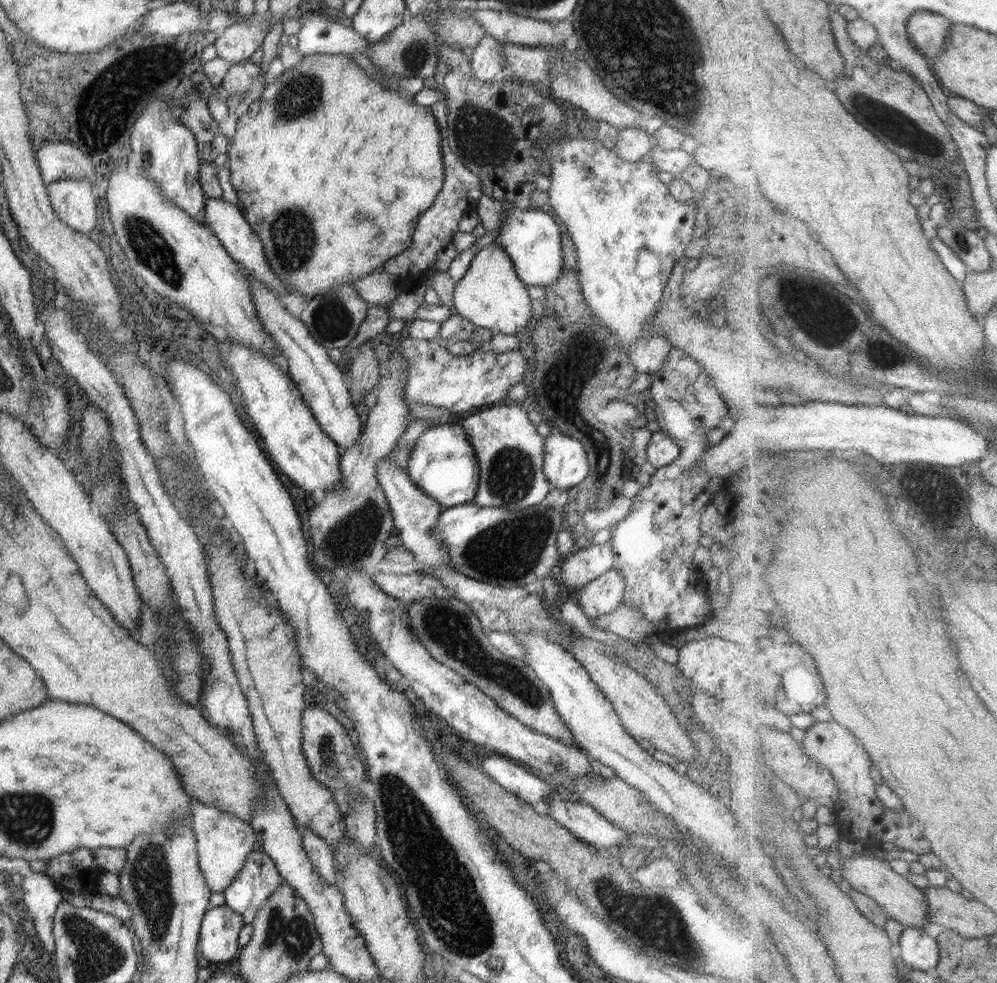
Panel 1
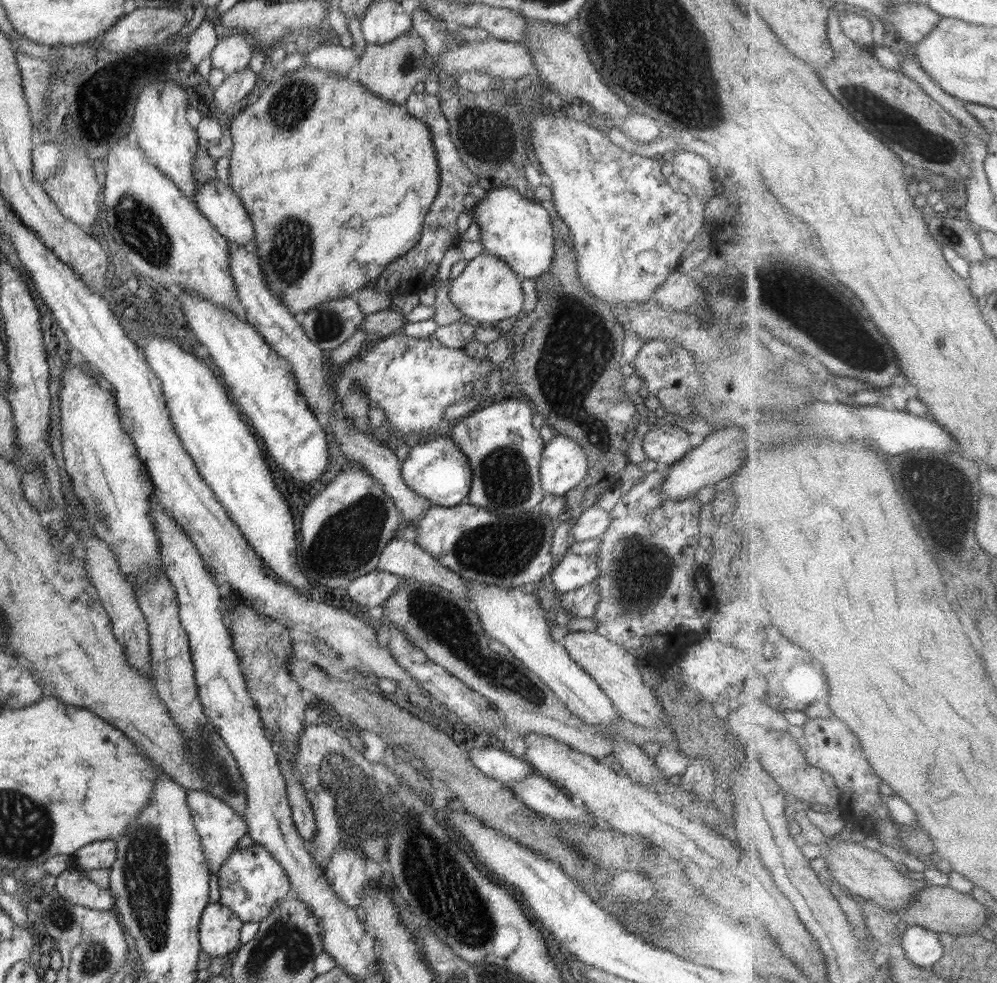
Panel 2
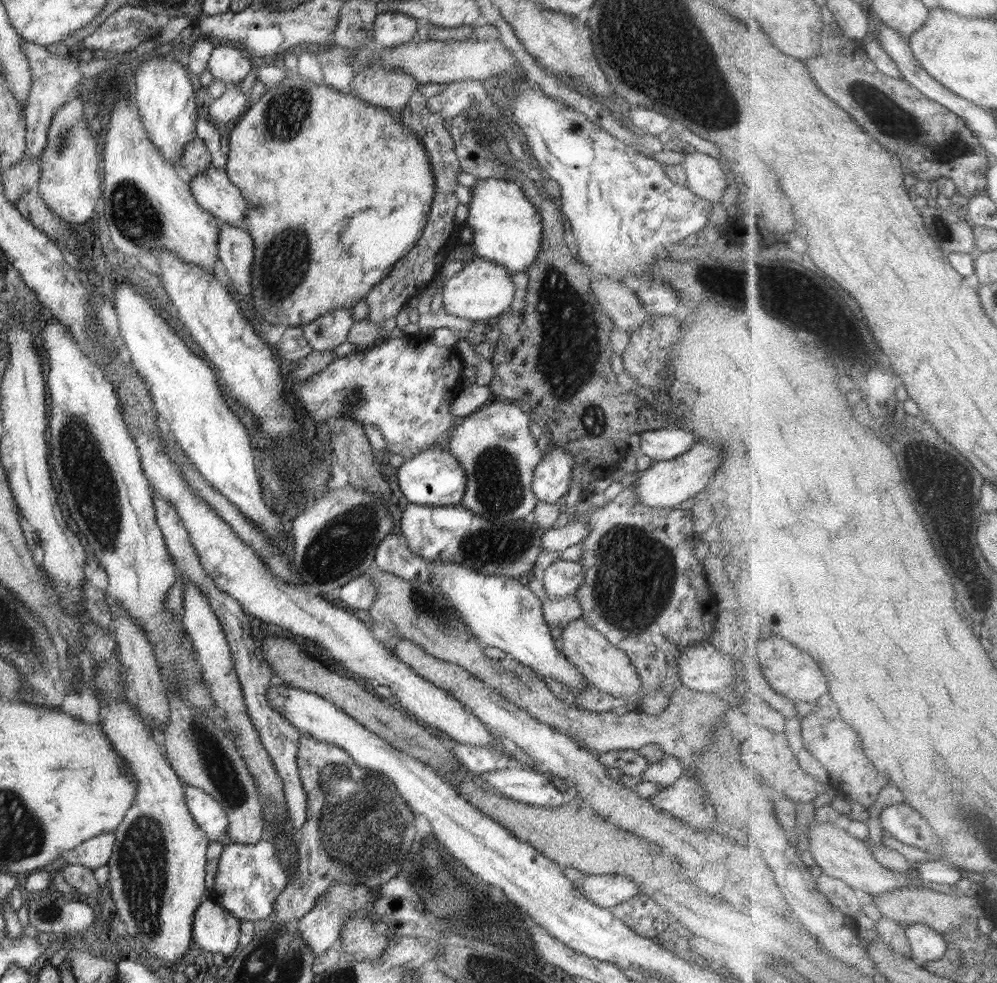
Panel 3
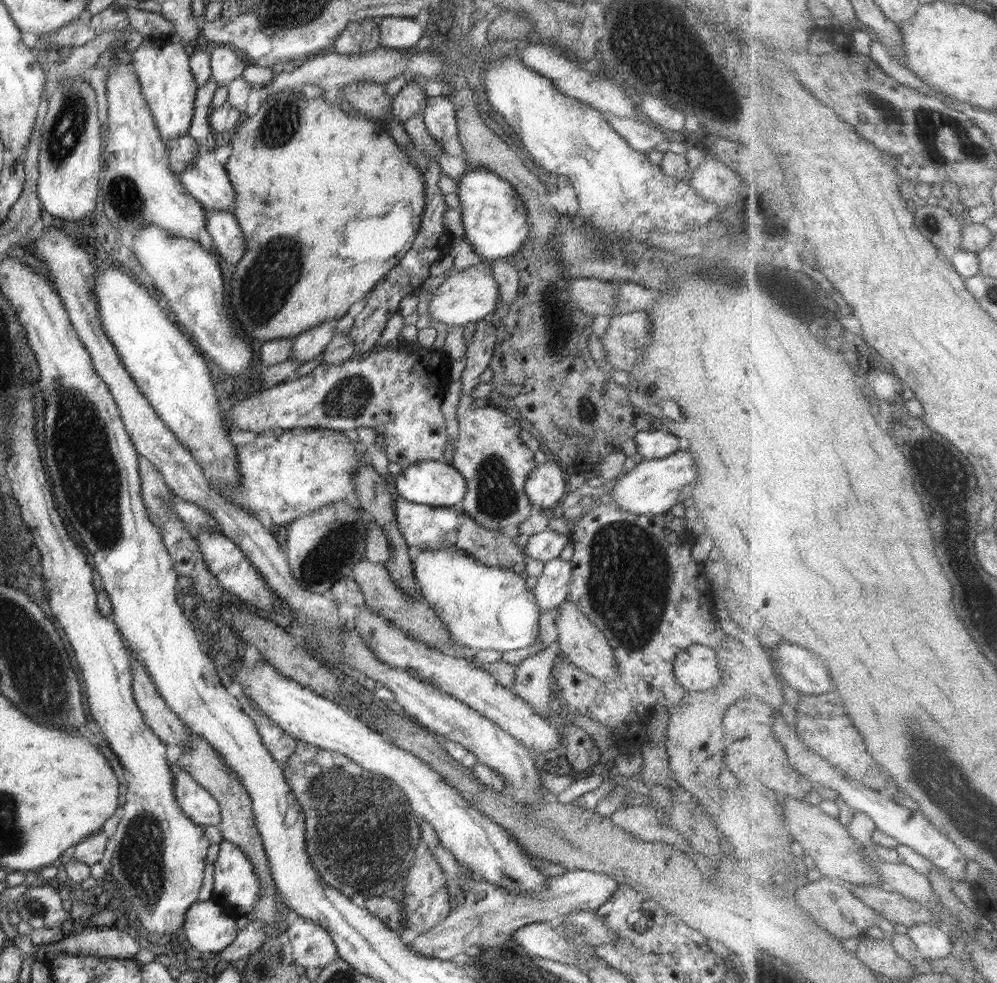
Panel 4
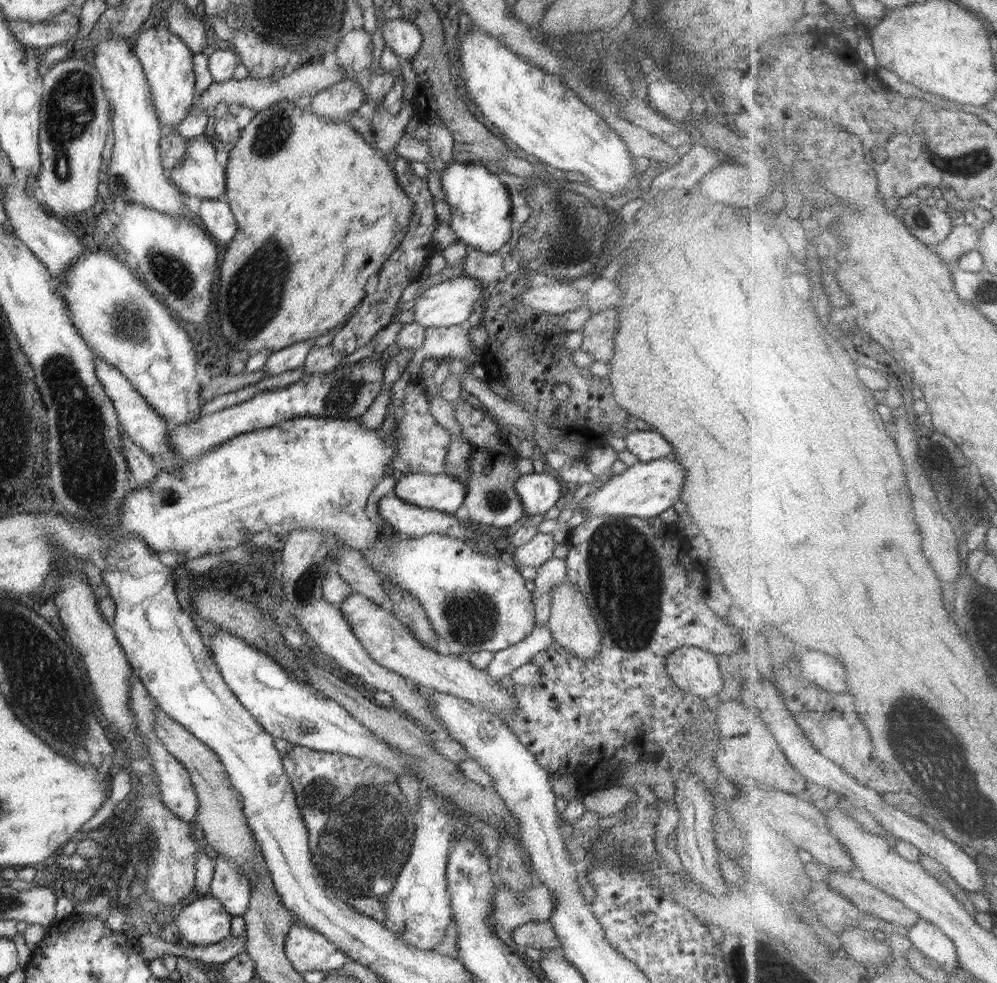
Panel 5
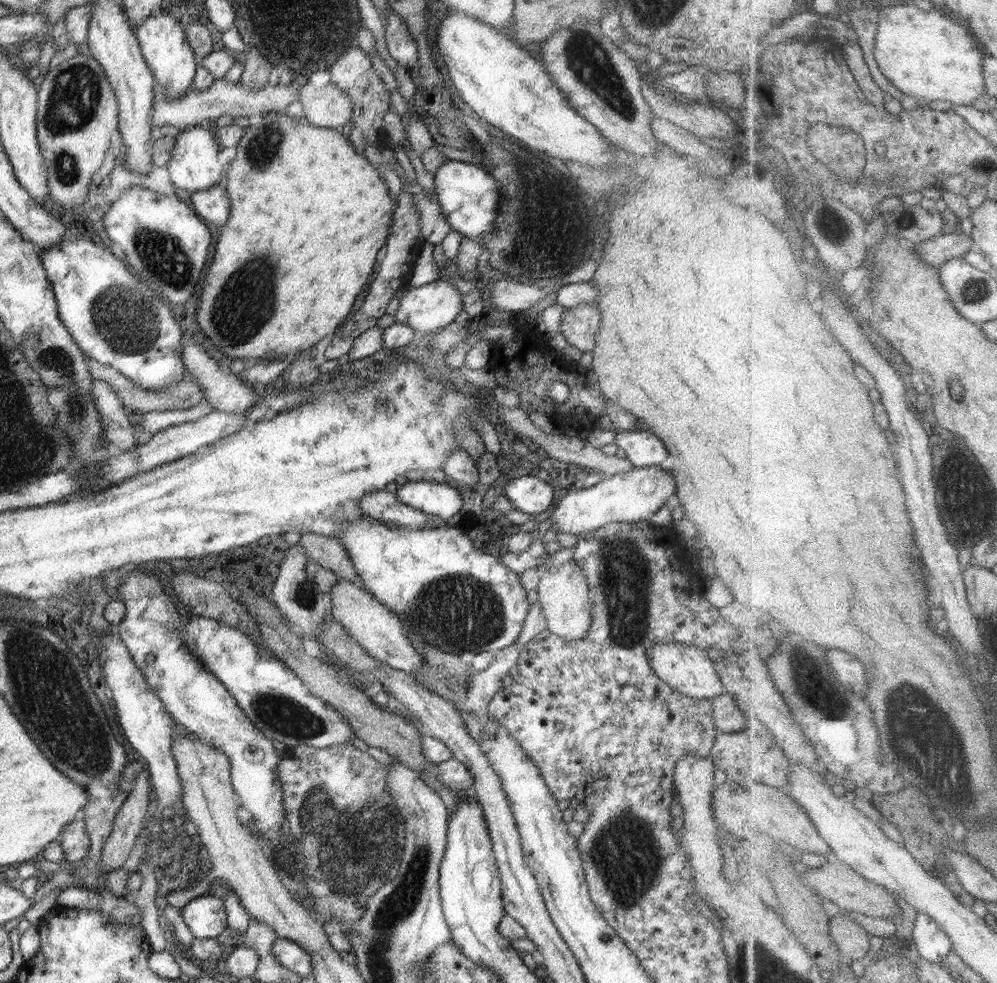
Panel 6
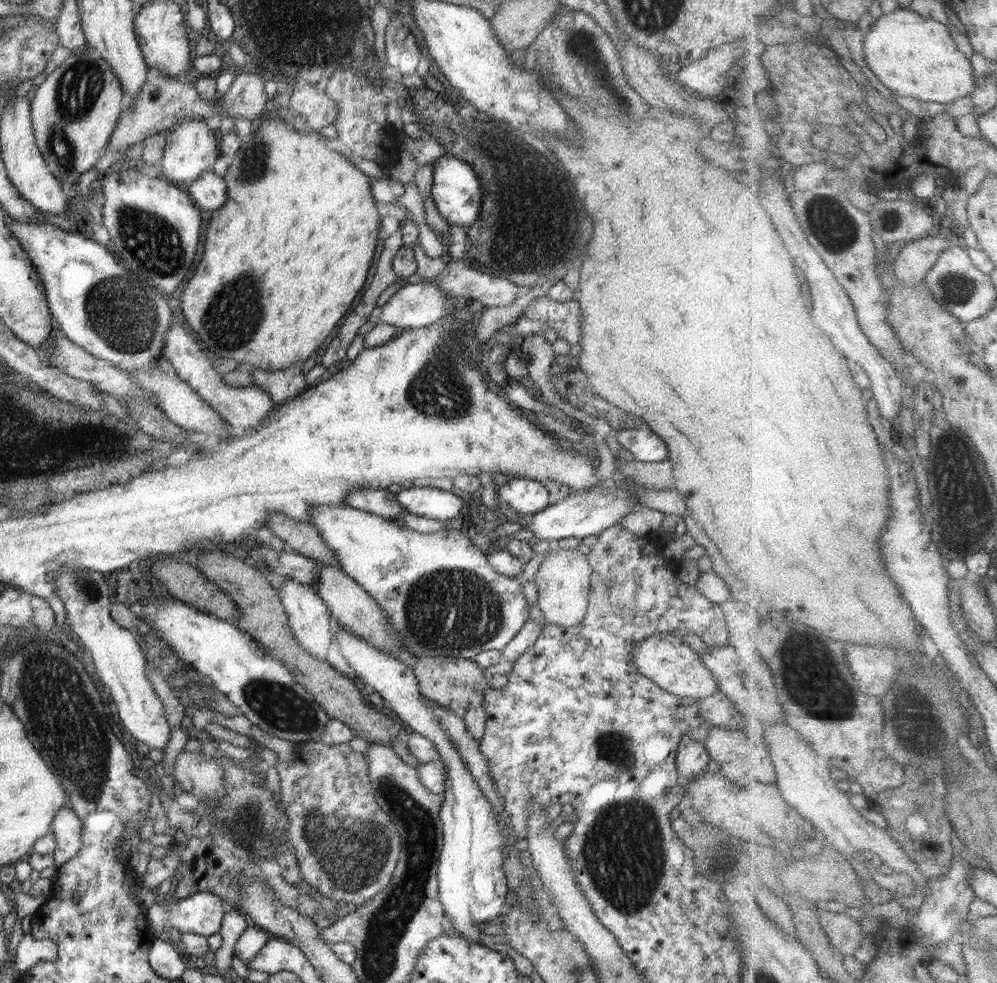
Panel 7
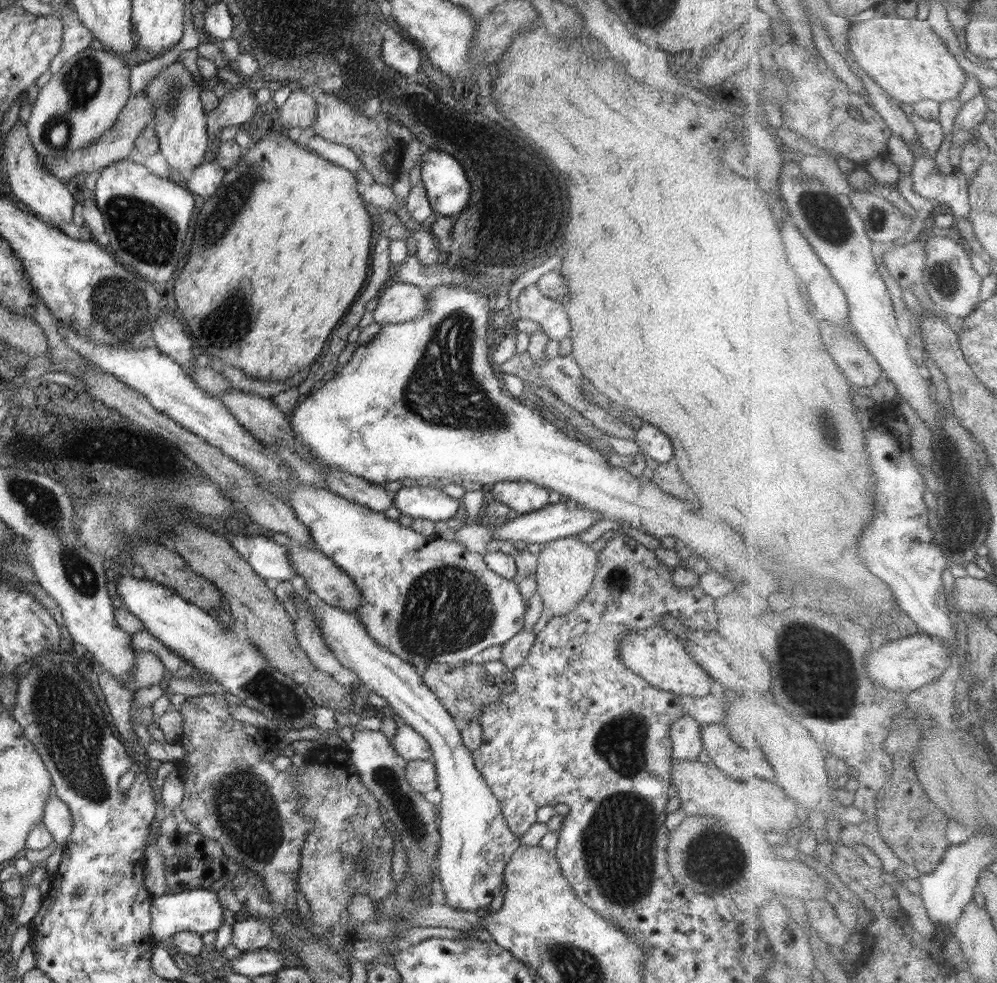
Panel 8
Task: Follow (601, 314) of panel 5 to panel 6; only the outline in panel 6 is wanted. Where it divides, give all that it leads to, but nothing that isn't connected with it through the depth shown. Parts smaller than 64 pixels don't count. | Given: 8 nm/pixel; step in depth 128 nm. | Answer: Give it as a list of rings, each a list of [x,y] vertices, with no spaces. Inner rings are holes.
[[[593,304],[566,308],[560,321],[560,334],[566,337],[568,346],[576,346],[582,353],[590,352],[596,346],[600,319],[600,311]]]

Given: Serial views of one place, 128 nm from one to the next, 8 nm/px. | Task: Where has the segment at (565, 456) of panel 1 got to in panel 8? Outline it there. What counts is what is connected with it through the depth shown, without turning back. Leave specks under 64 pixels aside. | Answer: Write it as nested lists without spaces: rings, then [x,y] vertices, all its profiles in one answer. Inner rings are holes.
[[[498,482],[487,490],[490,499],[506,504],[522,515],[546,506],[551,493],[547,488],[531,482]]]

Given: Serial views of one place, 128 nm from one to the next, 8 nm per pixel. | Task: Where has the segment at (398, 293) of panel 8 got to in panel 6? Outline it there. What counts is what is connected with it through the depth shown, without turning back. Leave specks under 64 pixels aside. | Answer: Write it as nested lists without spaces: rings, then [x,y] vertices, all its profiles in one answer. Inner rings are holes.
[[[441,277],[424,286],[408,289],[401,296],[400,304],[398,304],[396,312],[394,312],[394,318],[396,318],[396,323],[410,326],[423,337],[424,335],[438,332],[438,330],[442,330],[452,324],[458,314],[462,312],[462,309],[463,302],[460,291],[458,291],[452,281]]]

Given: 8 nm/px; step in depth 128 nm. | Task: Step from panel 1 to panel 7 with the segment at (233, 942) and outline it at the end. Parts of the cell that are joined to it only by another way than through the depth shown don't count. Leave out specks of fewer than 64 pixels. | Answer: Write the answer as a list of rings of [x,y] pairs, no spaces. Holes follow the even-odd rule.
[[[200,891],[183,899],[174,899],[170,904],[168,904],[168,899],[162,904],[158,902],[152,904],[150,908],[147,908],[147,921],[156,936],[165,935],[177,929],[182,933],[198,934],[208,938],[221,929],[226,909],[224,900],[219,896],[213,892]]]

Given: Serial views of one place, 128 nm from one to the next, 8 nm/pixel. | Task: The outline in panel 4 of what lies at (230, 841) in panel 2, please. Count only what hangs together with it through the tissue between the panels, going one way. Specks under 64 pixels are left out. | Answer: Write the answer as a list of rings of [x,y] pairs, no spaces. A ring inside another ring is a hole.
[[[169,763],[174,779],[174,797],[182,812],[200,826],[218,825],[221,821],[219,803],[181,766]]]

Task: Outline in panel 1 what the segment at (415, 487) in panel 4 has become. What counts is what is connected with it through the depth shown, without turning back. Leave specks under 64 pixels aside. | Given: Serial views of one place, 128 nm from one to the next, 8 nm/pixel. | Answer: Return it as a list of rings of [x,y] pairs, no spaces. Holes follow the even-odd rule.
[[[440,420],[426,429],[410,450],[406,471],[412,483],[444,508],[472,503],[478,489],[479,468],[472,445],[461,424]]]

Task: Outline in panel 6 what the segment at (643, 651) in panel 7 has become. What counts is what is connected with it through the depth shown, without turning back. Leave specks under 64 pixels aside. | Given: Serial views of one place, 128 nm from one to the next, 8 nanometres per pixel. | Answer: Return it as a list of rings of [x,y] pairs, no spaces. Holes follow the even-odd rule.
[[[681,642],[656,643],[648,649],[648,659],[656,677],[683,696],[711,700],[726,692],[716,673],[716,664],[703,648]]]

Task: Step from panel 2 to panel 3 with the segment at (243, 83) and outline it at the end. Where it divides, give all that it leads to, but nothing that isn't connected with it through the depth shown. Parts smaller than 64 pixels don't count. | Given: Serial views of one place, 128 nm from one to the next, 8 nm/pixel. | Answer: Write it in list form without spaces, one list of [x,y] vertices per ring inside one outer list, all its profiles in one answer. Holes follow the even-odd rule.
[[[239,84],[226,85],[226,91],[209,104],[209,120],[215,124],[228,124],[238,120],[249,105],[249,94],[239,88]]]

